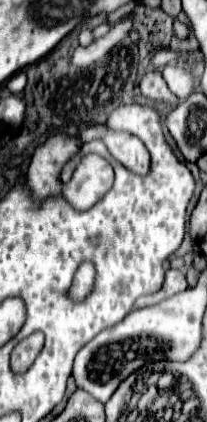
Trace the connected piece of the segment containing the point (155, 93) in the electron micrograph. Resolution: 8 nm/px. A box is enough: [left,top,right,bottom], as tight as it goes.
[140,69,178,103]

